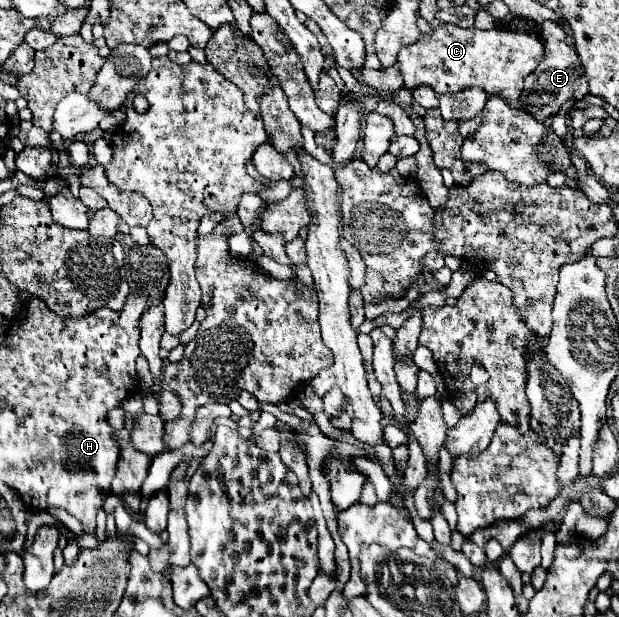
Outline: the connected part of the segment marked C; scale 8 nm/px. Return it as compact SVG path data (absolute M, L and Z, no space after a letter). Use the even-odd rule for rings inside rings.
M441 25L433 35L423 35L417 43L403 47L397 55L401 75L407 89L429 85L437 93L457 93L467 87L481 87L487 95L501 99L519 99L525 77L535 71L543 59L543 43L535 33L519 33L509 27L489 31L461 29L457 25Z

